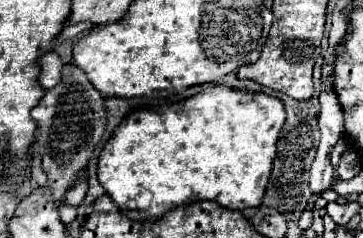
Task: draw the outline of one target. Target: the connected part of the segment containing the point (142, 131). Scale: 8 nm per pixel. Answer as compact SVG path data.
M212 86L206 92L182 100L180 110L162 116L154 110L136 110L120 122L104 146L98 160L98 180L122 214L138 222L156 220L176 206L198 200L214 200L230 210L256 208L262 204L284 120L284 104L278 98L228 86Z

